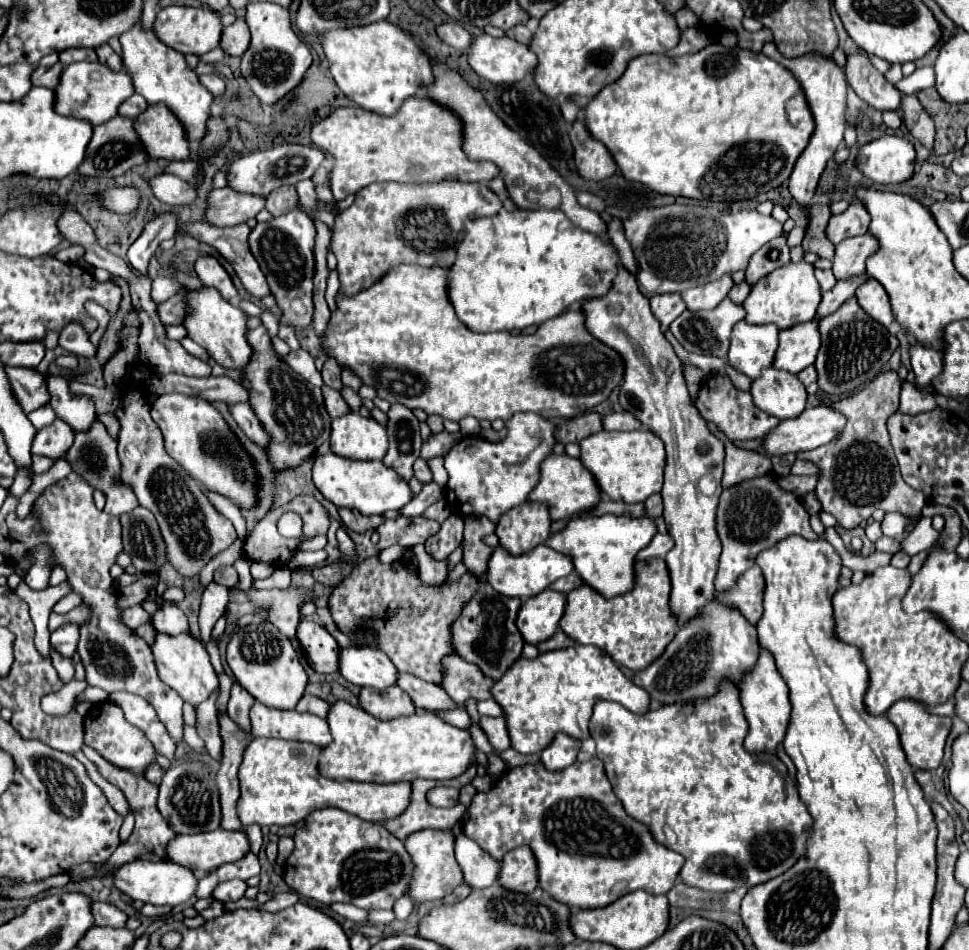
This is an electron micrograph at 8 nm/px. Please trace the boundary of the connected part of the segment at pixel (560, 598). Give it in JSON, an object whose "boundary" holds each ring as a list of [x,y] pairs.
{"boundary":[[[545,590],[525,600],[517,614],[517,628],[527,644],[539,644],[551,638],[563,616],[565,596],[553,590]]]}

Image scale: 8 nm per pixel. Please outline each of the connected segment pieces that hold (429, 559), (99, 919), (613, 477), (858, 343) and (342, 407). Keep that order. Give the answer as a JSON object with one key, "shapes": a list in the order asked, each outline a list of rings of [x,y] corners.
{"shapes":[[[[424,544],[414,546],[413,552],[417,556],[419,576],[425,584],[439,584],[447,580],[447,560],[433,560],[433,556],[427,556]]],[[[95,902],[93,904],[93,916],[97,926],[111,926],[111,928],[123,928],[127,922],[127,914],[115,908],[113,904]]],[[[647,428],[633,430],[633,432],[597,432],[595,436],[587,436],[581,446],[581,462],[583,466],[595,476],[601,492],[611,500],[621,500],[627,504],[645,502],[649,496],[661,492],[663,488],[663,472],[665,472],[665,444],[661,444],[659,436],[647,432]]],[[[855,298],[841,304],[841,308],[825,318],[819,320],[819,332],[821,332],[821,348],[815,360],[815,368],[819,374],[819,388],[827,394],[849,394],[855,388],[867,384],[879,370],[881,364],[885,364],[887,352],[889,356],[899,346],[899,340],[889,334],[889,330],[875,322],[869,314],[861,310]]],[[[323,384],[323,398],[325,398],[325,408],[327,408],[331,418],[337,418],[337,416],[343,416],[349,412],[349,406],[341,398],[341,394],[337,390],[325,386],[325,384]]]]}

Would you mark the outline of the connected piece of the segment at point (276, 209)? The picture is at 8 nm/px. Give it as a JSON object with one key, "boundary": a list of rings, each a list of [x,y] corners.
{"boundary":[[[285,186],[285,188],[277,188],[267,196],[267,210],[273,216],[291,212],[297,208],[297,192],[295,186]]]}

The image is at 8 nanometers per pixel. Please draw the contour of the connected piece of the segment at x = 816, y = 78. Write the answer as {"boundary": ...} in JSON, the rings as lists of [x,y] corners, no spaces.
{"boundary":[[[765,42],[763,52],[773,58],[779,60],[785,68],[789,68],[795,78],[801,82],[801,88],[809,100],[809,108],[813,112],[815,118],[815,132],[809,140],[809,146],[803,150],[803,154],[799,156],[795,170],[789,178],[789,192],[793,194],[793,198],[799,202],[799,206],[803,206],[805,210],[811,206],[811,200],[815,196],[815,188],[817,182],[827,166],[827,162],[833,158],[835,150],[839,148],[841,140],[843,140],[843,130],[845,130],[845,112],[847,112],[847,82],[845,82],[845,74],[835,66],[833,60],[827,60],[823,56],[817,54],[807,54],[795,60],[785,60],[773,42]]]}

